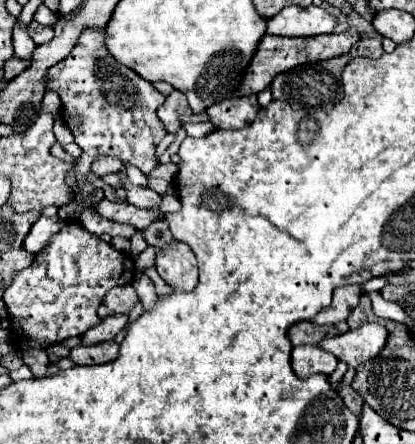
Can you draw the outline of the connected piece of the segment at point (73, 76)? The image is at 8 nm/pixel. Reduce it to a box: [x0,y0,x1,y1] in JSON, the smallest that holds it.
[47,28,167,220]

